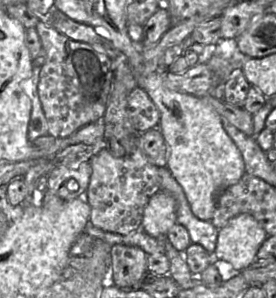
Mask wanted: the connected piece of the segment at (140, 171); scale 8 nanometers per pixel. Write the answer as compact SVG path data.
M138 139L138 147L136 147L130 154L128 154L124 157L114 157L106 148L96 149L96 150L97 150L97 153L90 160L91 176L90 176L88 188L85 192L86 201L89 203L89 205L91 207L89 221L91 222L92 225L94 225L95 227L97 227L103 231L116 233L116 234L120 234L120 235L127 235L133 231L137 231L141 227L144 209L145 209L146 205L148 204L149 199L160 189L159 174L158 174L159 167L152 164L149 161L149 159L147 158L147 156L140 149L139 139Z

